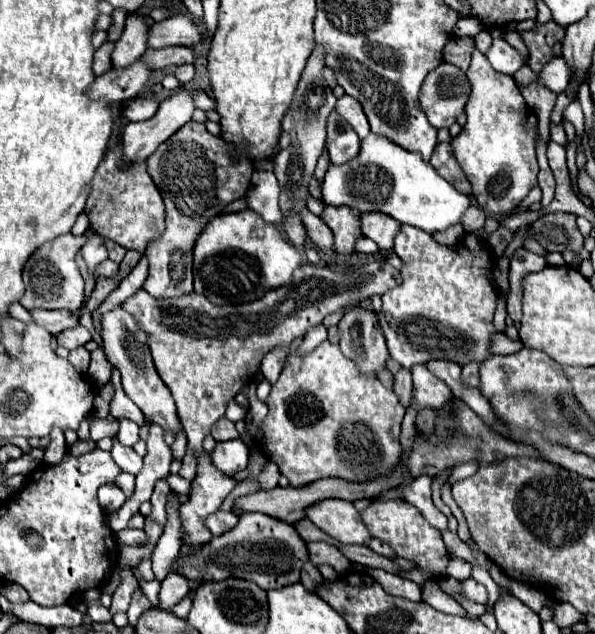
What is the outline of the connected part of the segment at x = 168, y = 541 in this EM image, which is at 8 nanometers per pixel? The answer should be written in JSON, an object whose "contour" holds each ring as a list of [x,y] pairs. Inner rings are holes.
{"contour":[[[175,496],[173,500],[167,502],[165,532],[153,550],[153,572],[159,582],[167,576],[173,560],[177,558],[177,554],[183,546],[183,526],[181,526],[181,518],[179,518],[179,508],[181,508],[179,496]]]}

